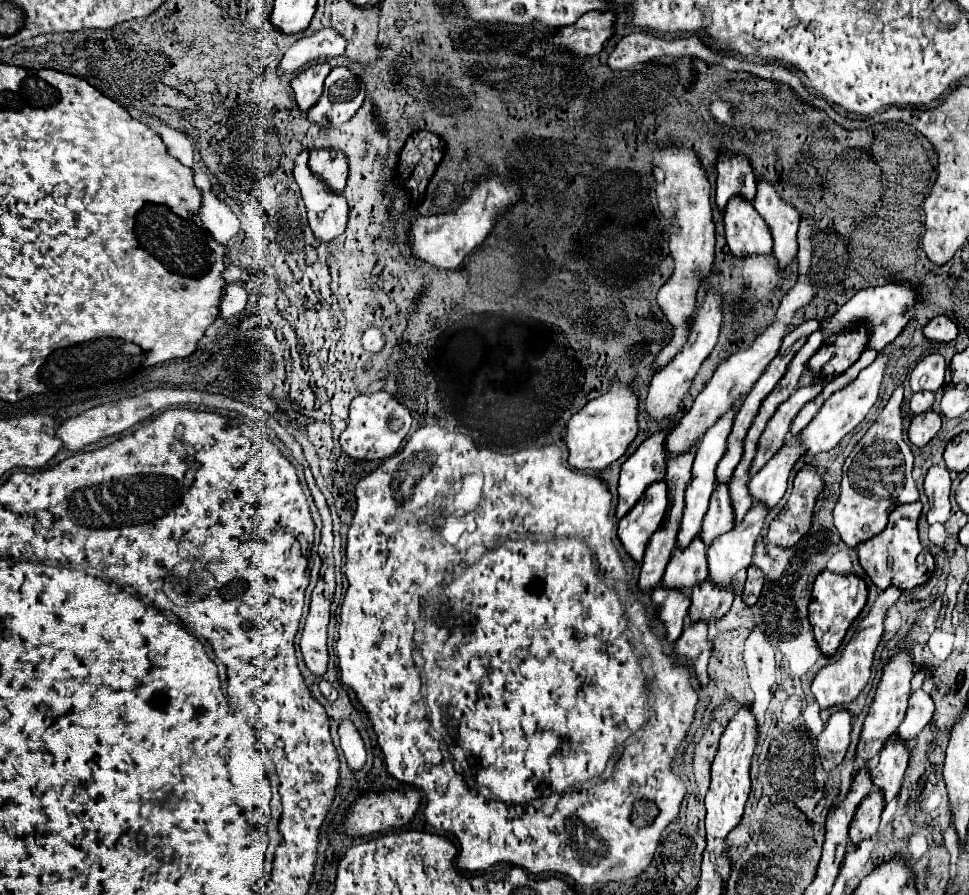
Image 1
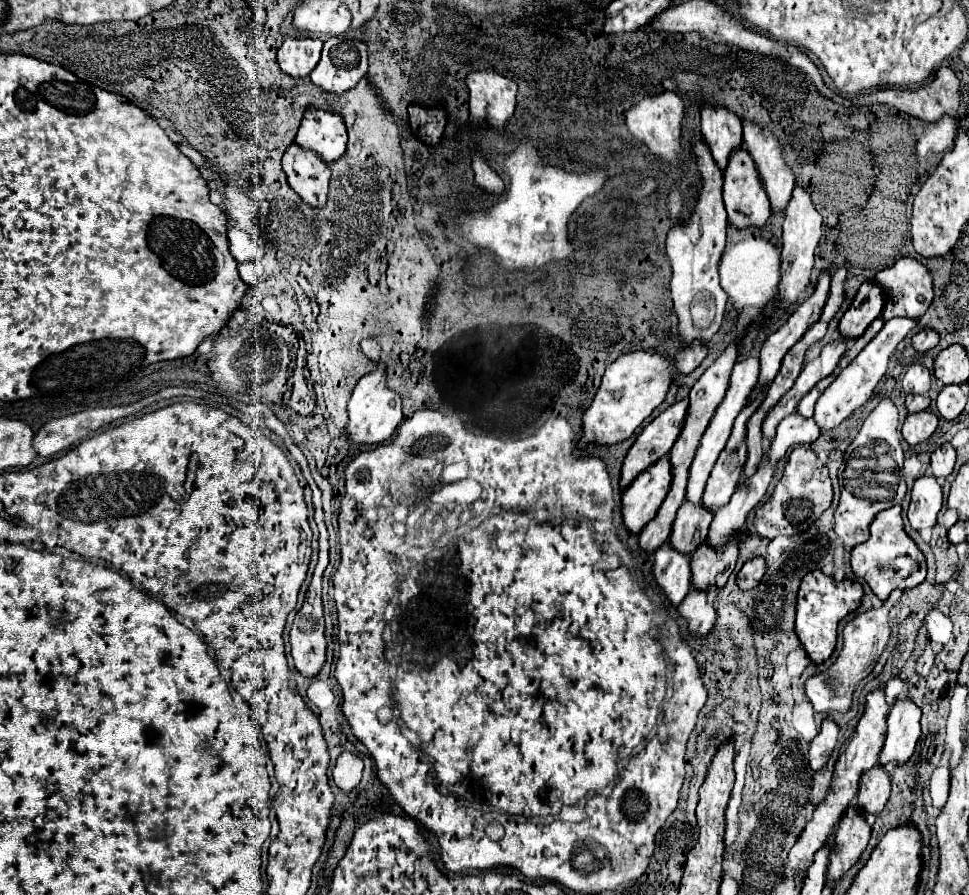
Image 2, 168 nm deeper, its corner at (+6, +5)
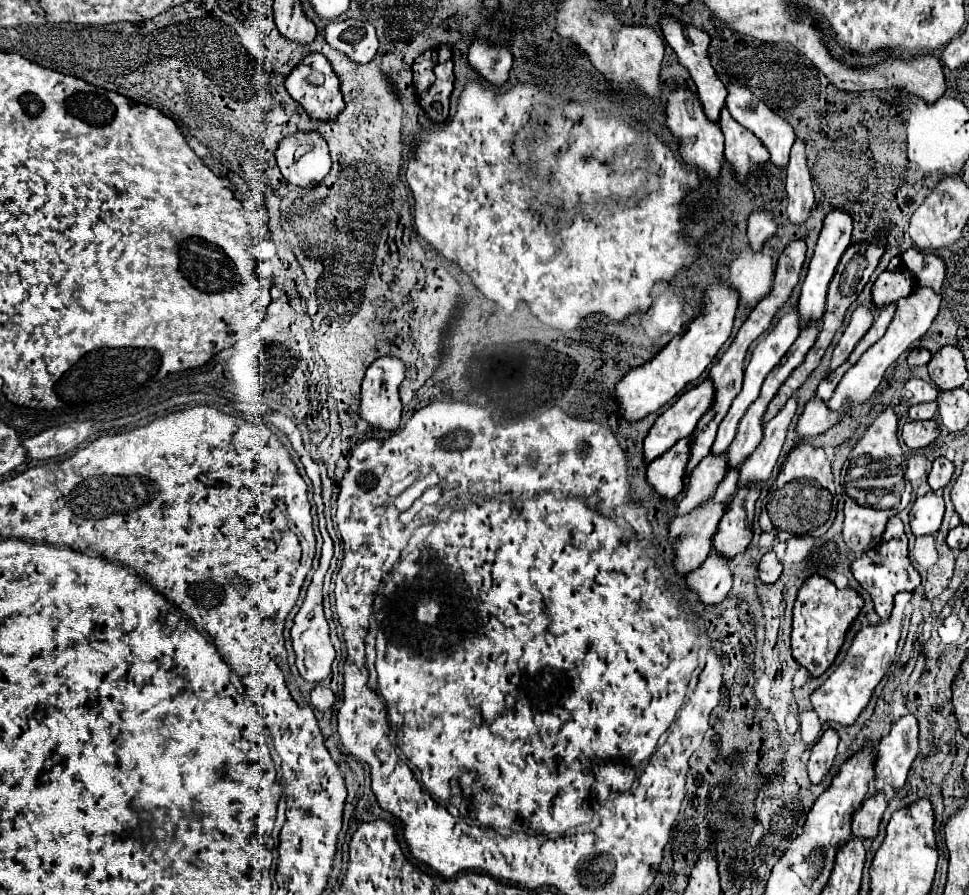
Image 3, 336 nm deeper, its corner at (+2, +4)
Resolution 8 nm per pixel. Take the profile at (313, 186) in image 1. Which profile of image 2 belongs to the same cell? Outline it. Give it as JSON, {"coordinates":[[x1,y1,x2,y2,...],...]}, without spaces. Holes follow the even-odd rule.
{"coordinates":[[291,143,283,155,283,171,291,189,313,209,327,205,331,171,319,155]]}

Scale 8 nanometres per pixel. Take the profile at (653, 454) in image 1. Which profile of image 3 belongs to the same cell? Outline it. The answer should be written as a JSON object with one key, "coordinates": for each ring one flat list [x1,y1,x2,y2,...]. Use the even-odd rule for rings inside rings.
{"coordinates":[[709,378,703,380,703,382,699,382,695,388,683,392,683,394,679,396,679,400,677,400,673,406,669,406,669,408,655,420,653,428,649,430,649,434,647,434,647,438,645,438,645,444,643,444,645,460,647,460,647,462,655,460,657,456,665,454,677,440,691,436,691,432,695,430,697,422,699,422,701,416,711,408,713,402,715,402,715,388,713,388,713,382,711,382]]}

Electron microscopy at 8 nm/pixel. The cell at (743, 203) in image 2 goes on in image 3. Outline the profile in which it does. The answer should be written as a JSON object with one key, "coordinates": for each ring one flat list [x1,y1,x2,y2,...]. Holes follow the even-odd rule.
{"coordinates":[[725,106,719,116,719,126,725,136,725,160,733,166,737,180,753,178,761,164,769,160,767,148,755,134,737,124]]}

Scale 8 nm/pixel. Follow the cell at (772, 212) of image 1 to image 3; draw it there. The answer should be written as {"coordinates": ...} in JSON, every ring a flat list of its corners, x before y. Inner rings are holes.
{"coordinates":[[727,84,727,108,731,112,731,116,745,126,747,130,751,130,763,144,765,148,771,152,771,162,777,168,783,168,789,160,789,152,791,152,791,144,795,142,795,132,791,128,791,124,781,118,775,110,771,110,763,100,751,100,751,92,739,84]]}

